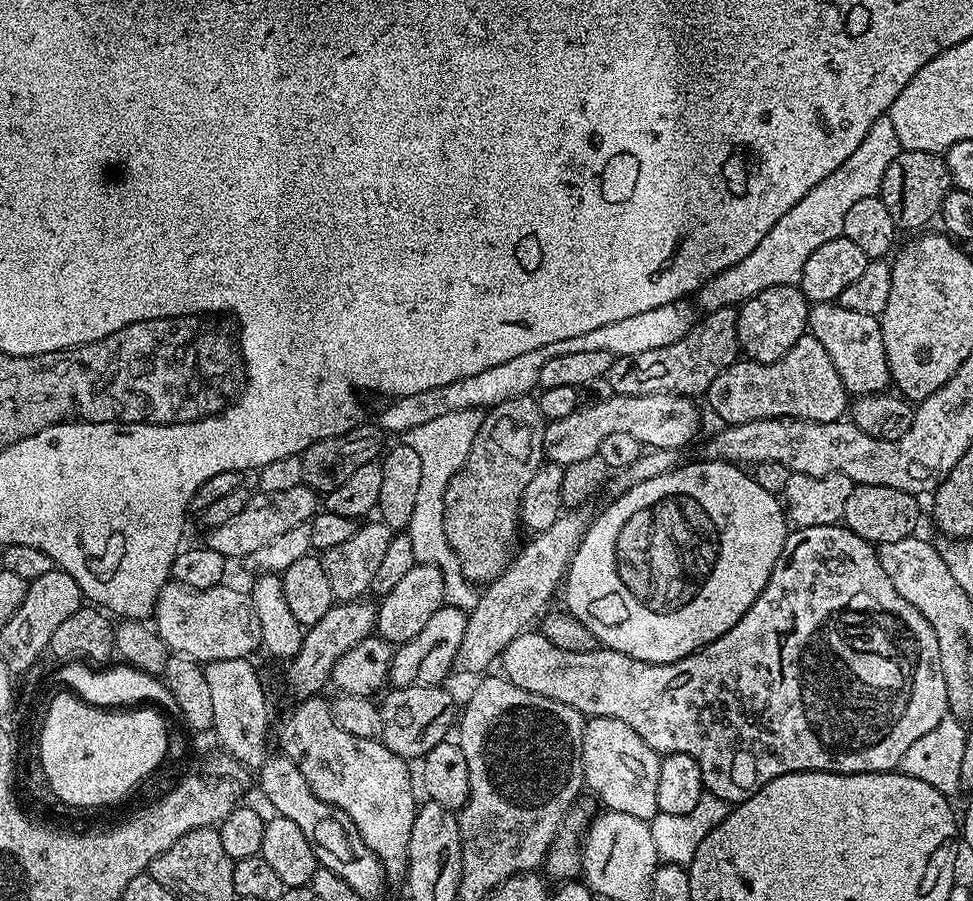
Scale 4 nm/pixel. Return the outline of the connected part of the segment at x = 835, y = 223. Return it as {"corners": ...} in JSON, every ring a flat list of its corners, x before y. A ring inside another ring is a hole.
{"corners":[[888,115,879,116,874,120,857,150,846,158,846,162,818,186,806,194,774,226,770,226,770,234,742,258,742,262,734,262,726,270,722,270,714,278,710,278,695,293,694,300,701,313,717,312,723,308,736,308,750,298,762,294,762,290,770,290,774,286,796,286,802,278,802,266,810,259,810,254,818,250,826,242,843,236,846,214,859,199,879,195,882,176,886,167,902,151,895,133,894,124]]}

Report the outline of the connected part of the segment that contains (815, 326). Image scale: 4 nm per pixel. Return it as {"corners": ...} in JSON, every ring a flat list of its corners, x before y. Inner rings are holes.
{"corners":[[838,302,812,304,808,309,807,331,818,338,822,346,826,346,834,362,834,370,838,370,838,378,842,378,842,386,853,397,882,392,892,384,877,317,862,314,858,310,846,310]]}

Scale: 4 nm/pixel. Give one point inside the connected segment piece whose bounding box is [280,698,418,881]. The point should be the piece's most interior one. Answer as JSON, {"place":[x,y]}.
{"place":[373,786]}

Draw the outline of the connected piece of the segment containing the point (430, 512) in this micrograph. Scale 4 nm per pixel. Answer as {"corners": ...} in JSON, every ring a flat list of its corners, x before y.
{"corners":[[467,408,457,412,447,412,423,426,414,426,414,430,403,433,402,440,410,446,410,450,418,453,422,461,422,482,418,486,418,498,414,502,414,515,410,517,406,529,414,550,414,558,418,564,434,564,442,574,444,587,444,603,447,607,457,608,469,613,480,601,480,592,473,581,462,574,460,560,456,551,450,546,444,529,444,495,448,489,450,478,470,454,470,446,474,446,474,438,484,421,484,412,479,408]]}

